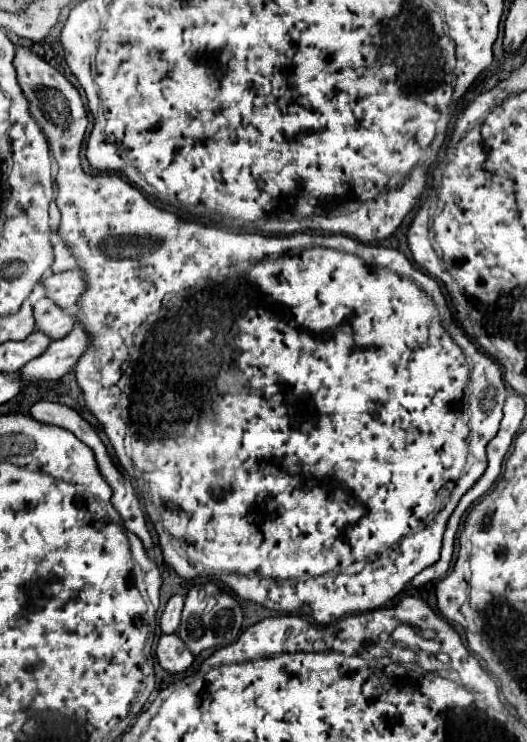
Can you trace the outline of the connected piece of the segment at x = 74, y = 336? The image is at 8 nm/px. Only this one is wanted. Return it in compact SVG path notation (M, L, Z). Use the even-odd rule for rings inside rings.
M77 324L65 338L51 342L51 346L41 354L39 358L25 364L19 374L25 376L25 380L59 380L69 370L75 368L77 360L83 356L87 344L91 342L89 332Z

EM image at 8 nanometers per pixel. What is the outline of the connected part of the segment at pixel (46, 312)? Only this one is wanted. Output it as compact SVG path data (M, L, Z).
M41 298L33 306L33 310L35 310L37 330L43 330L51 338L65 336L77 324L75 314L69 314L63 308L57 308L57 304L53 304L53 300L49 300L49 298Z

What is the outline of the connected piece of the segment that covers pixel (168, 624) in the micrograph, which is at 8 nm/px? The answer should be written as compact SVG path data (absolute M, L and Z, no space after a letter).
M175 594L169 598L163 614L161 614L161 632L163 634L171 634L179 628L179 622L181 622L181 612L183 612L183 602L185 602L185 596L181 594Z

